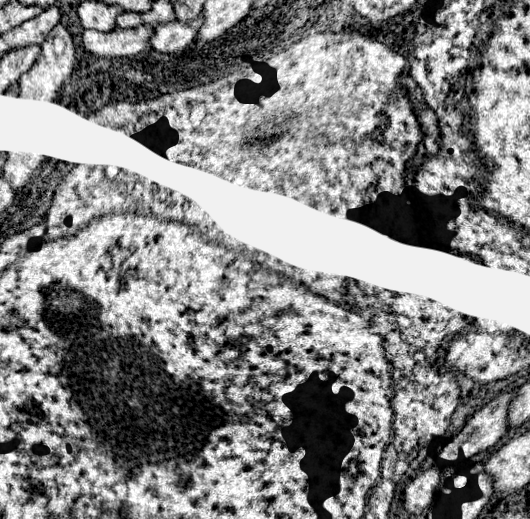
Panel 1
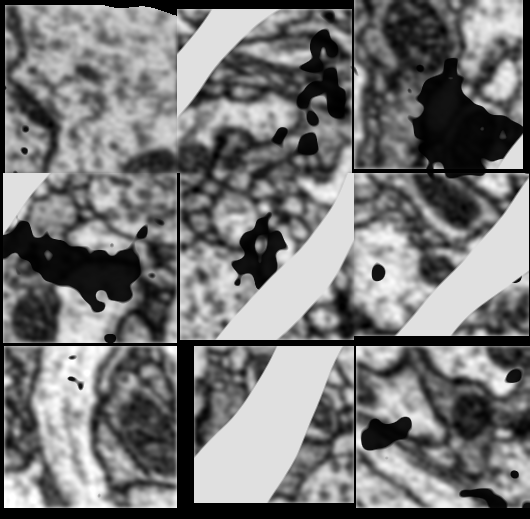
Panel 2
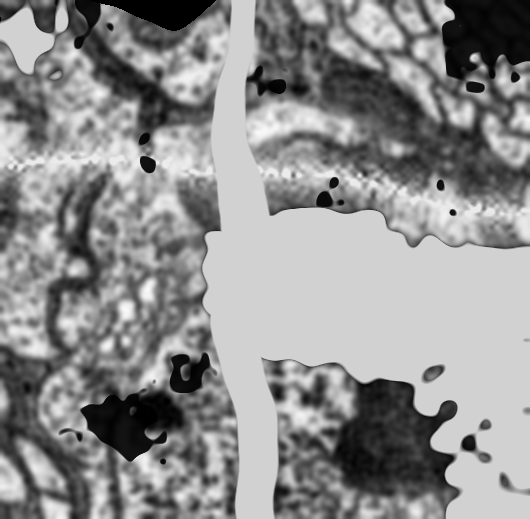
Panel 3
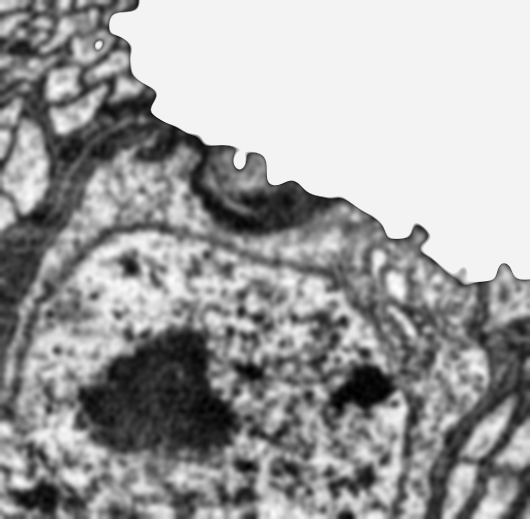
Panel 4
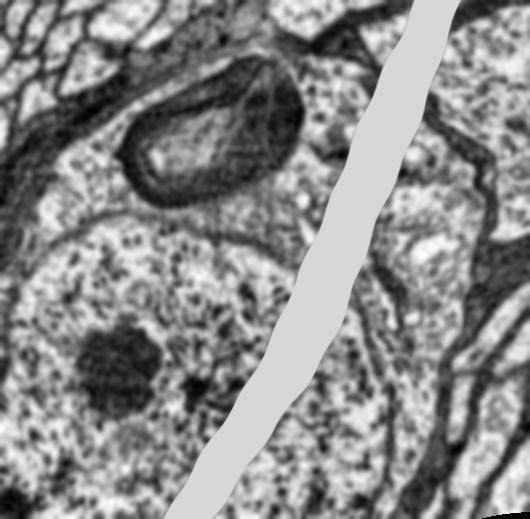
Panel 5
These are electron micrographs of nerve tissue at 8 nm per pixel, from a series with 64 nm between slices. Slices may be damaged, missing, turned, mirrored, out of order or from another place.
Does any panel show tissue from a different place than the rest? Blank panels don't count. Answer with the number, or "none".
2

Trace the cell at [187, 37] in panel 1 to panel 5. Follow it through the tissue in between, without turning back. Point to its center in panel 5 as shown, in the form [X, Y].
[38, 99]

